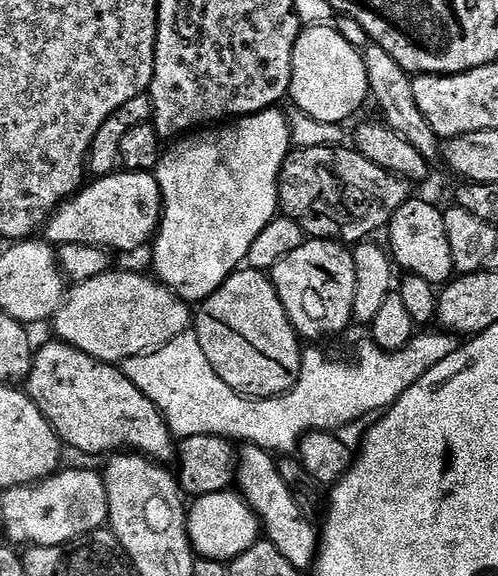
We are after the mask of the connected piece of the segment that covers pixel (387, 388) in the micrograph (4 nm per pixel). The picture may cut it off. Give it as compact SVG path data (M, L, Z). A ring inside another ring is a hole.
M192 330L178 334L178 338L166 342L166 346L158 350L147 352L145 356L135 356L123 361L122 371L126 378L130 378L130 382L134 382L134 386L138 386L138 390L142 390L142 394L146 394L146 398L150 398L150 402L154 402L156 409L164 415L173 437L185 440L195 436L223 436L233 442L253 444L273 454L292 454L299 449L301 438L308 432L332 432L362 418L372 410L384 412L391 408L395 400L402 398L402 394L406 394L406 390L410 390L410 386L414 386L414 382L422 378L422 374L434 370L438 362L450 358L450 354L454 354L458 346L457 337L442 330L428 331L432 330L424 330L413 336L412 341L397 352L387 352L377 344L365 342L360 348L360 364L328 360L326 353L316 349L319 347L305 347L298 382L289 392L283 392L280 396L242 396L226 386L226 382L222 382L222 378L214 374L214 366L210 366L202 350L202 342L198 342L195 331Z

